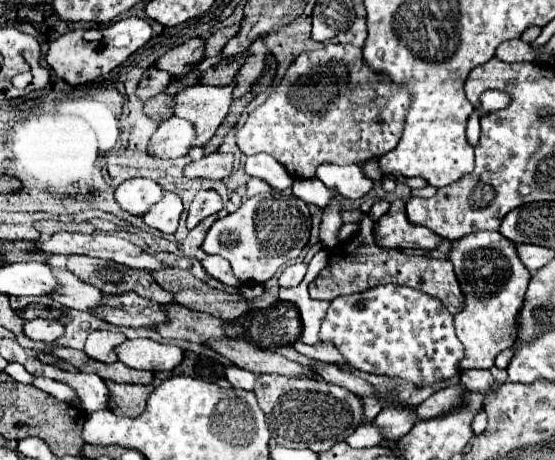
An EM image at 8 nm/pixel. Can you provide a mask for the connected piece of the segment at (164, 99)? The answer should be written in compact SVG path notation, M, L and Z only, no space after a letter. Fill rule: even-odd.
M161 93L159 97L151 97L145 101L145 113L155 121L165 121L173 115L173 95Z

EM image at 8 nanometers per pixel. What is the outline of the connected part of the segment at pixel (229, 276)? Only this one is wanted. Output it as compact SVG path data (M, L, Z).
M203 255L201 259L203 259L201 263L203 263L205 271L207 271L211 277L219 279L219 281L221 281L221 283L225 283L225 285L239 287L239 279L233 275L231 265L227 263L227 259L217 257L217 255Z

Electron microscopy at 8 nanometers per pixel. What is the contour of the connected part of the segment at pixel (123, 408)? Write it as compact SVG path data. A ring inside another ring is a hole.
M105 381L109 389L109 409L115 415L139 417L145 409L147 395L153 391L153 385L125 385L115 381Z

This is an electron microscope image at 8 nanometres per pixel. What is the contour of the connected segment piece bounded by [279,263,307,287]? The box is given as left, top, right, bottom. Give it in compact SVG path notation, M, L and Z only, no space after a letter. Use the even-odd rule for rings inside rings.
M297 263L297 265L287 267L279 277L279 287L293 287L295 285L295 269L307 269L307 265Z

